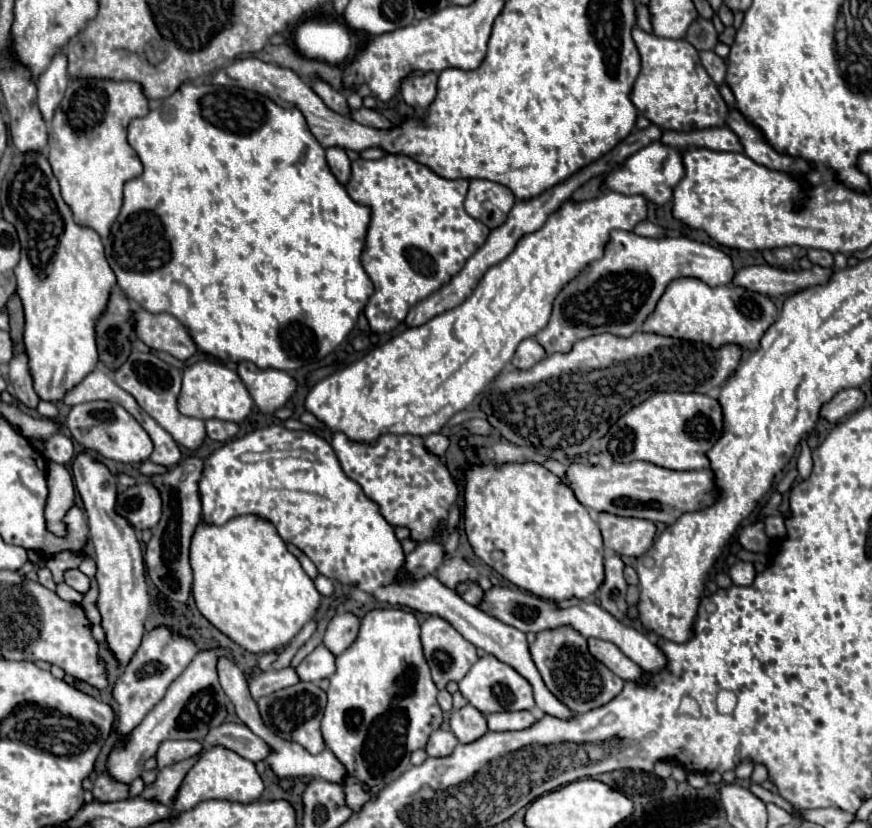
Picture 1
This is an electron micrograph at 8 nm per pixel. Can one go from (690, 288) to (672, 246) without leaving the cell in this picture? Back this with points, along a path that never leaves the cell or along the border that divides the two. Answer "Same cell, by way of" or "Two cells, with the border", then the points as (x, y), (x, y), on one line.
Two cells, with the border (642, 332), (644, 322), (655, 311), (659, 299), (665, 294), (667, 287), (675, 279), (695, 278), (703, 281), (709, 287), (731, 284)

